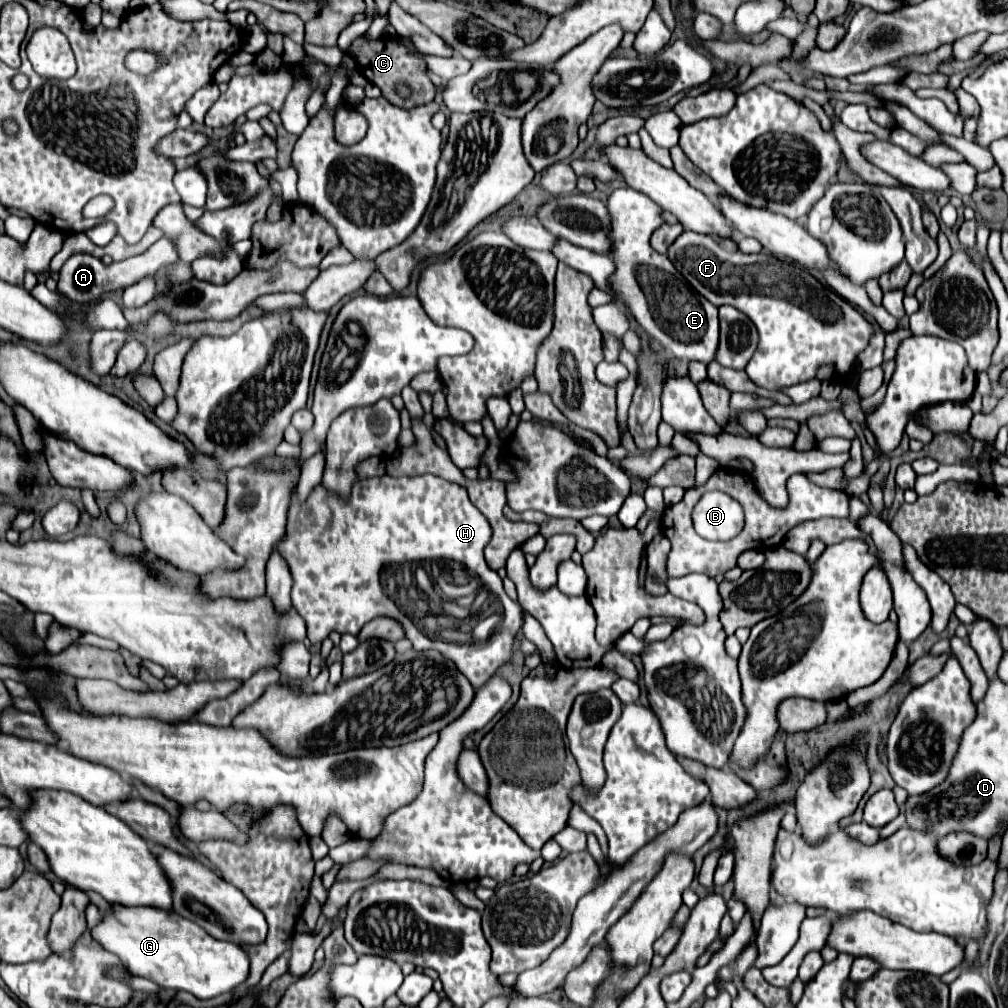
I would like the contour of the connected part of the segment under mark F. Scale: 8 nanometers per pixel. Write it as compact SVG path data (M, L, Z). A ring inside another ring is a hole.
M684 230L668 248L668 258L676 266L676 270L690 282L690 286L698 290L706 300L710 300L714 306L722 306L722 304L734 306L756 324L760 342L758 342L758 348L752 360L746 366L746 374L760 388L778 390L782 386L794 386L794 384L808 382L816 376L816 370L820 364L832 364L834 372L844 378L854 372L854 362L858 358L858 352L868 346L868 340L872 336L872 324L866 322L862 314L858 314L834 290L824 288L806 270L800 270L800 268L788 270L786 266L794 266L794 264L786 264L774 258L772 254L766 254L766 252L744 254L740 252L738 244L732 238L722 238L716 234L696 234L696 232ZM750 266L776 266L776 274L752 276Z

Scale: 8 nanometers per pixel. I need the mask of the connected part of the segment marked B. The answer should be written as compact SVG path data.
M710 490L694 506L692 522L708 540L730 540L744 528L744 510L726 492Z

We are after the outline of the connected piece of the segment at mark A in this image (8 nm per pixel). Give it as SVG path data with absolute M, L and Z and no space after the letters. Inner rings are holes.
M160 238L156 244L152 244L146 252L126 258L122 262L112 262L112 264L102 264L100 258L94 258L92 254L86 252L76 252L72 254L64 266L60 268L60 280L58 280L58 290L62 294L66 294L70 300L74 302L90 302L96 300L102 292L108 290L118 290L118 288L126 288L134 282L138 282L144 276L152 276L156 274L160 268L174 264L178 260L178 252L174 248L174 244L166 238Z

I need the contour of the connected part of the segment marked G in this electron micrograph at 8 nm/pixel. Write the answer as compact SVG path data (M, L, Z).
M112 904L112 912L102 914L102 920L92 928L90 934L104 950L116 954L126 964L130 974L148 978L166 990L186 990L200 1000L232 992L232 988L248 978L250 960L240 946L216 940L208 936L204 928L192 924L192 920L184 920L180 914L164 912L162 908L122 908L120 904Z

